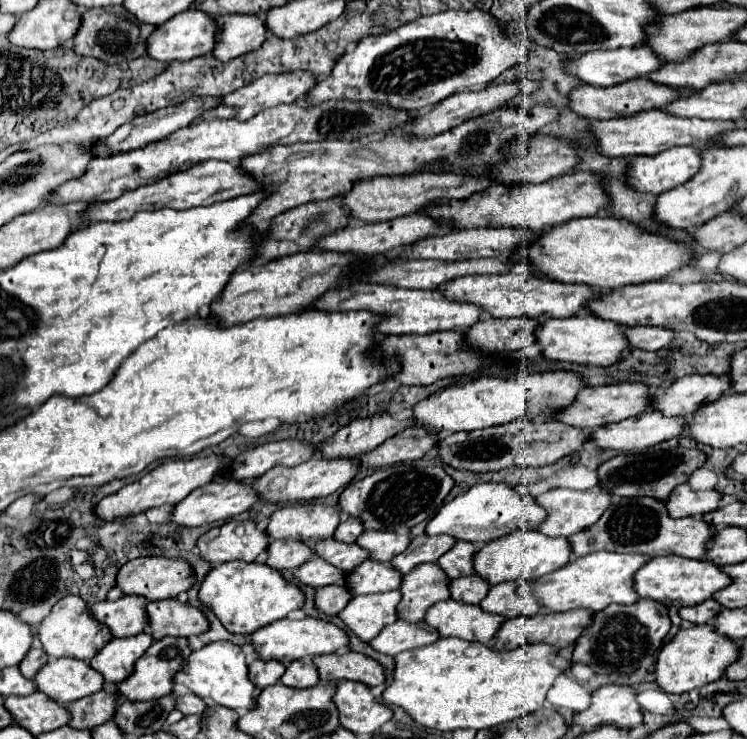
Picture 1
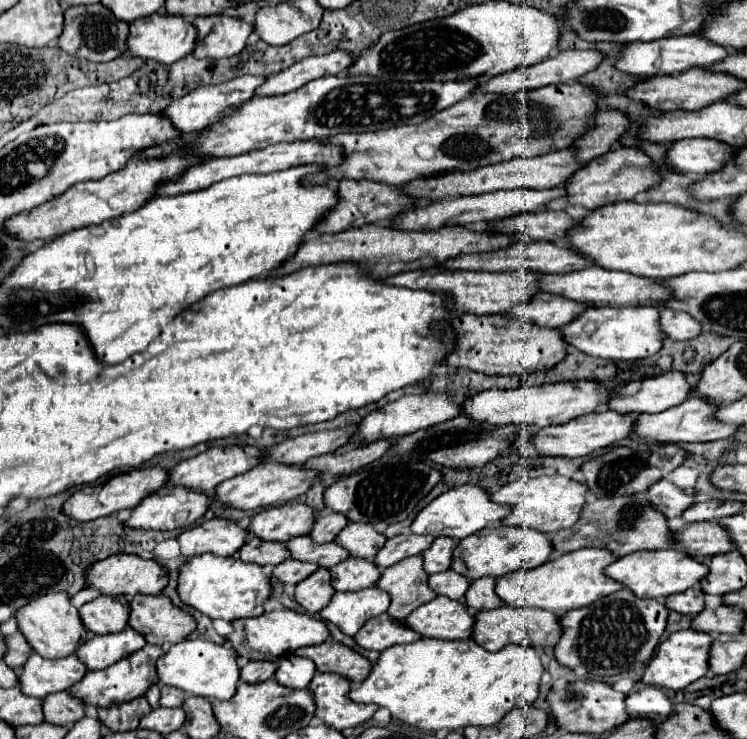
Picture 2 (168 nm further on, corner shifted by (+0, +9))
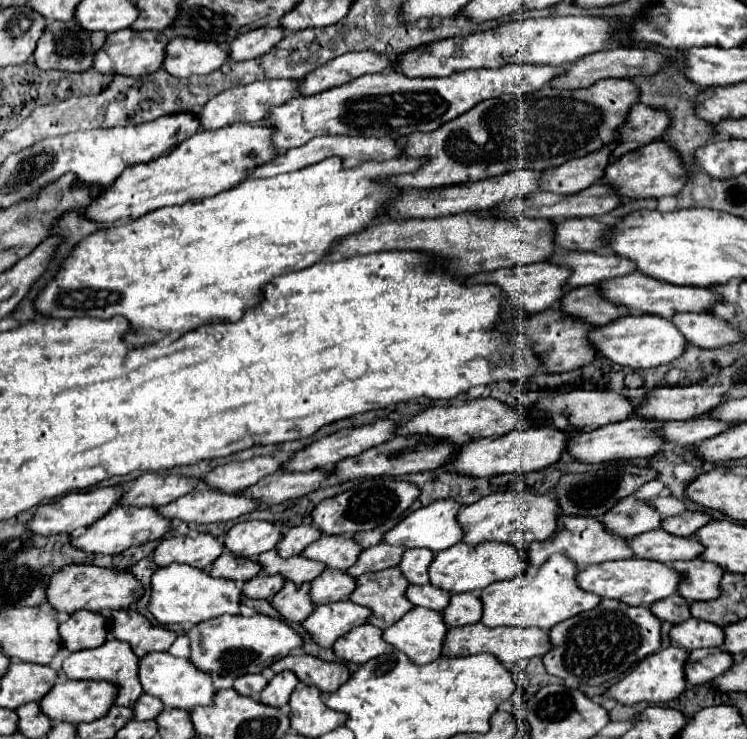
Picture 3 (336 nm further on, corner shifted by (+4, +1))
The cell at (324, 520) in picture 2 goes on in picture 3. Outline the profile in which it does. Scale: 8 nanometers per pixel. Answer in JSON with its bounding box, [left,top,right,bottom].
[277,525,323,557]

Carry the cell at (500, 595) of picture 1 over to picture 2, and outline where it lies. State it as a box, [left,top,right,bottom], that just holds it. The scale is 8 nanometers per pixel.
[465,577,503,615]

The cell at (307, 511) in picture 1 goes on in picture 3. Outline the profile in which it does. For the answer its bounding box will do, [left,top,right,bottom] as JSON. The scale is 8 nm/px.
[225,521,283,557]

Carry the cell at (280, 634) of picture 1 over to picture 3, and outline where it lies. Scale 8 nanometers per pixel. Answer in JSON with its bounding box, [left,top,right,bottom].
[187,615,303,675]

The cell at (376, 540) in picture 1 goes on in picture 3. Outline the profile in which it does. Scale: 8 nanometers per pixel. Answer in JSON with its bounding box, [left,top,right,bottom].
[301,535,363,571]

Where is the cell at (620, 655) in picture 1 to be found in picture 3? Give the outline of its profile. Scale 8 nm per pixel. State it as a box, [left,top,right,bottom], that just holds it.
[543,599,661,685]

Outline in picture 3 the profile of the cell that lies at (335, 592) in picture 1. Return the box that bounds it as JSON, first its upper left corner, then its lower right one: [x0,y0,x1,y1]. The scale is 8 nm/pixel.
[273,581,315,623]

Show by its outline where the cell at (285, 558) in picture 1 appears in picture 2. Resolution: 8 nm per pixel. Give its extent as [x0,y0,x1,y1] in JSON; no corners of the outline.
[237,537,287,565]

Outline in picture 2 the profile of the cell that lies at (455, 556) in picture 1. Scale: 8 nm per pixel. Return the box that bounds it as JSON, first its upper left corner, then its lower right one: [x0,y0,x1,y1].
[421,537,453,573]

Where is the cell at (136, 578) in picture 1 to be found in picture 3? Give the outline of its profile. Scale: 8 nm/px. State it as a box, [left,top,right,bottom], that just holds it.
[47,565,145,613]

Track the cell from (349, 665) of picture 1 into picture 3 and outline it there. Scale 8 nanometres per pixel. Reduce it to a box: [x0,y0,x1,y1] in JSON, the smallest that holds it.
[271,655,351,693]

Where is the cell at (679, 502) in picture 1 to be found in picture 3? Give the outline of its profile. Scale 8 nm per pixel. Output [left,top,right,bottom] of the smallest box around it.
[603,495,663,539]

